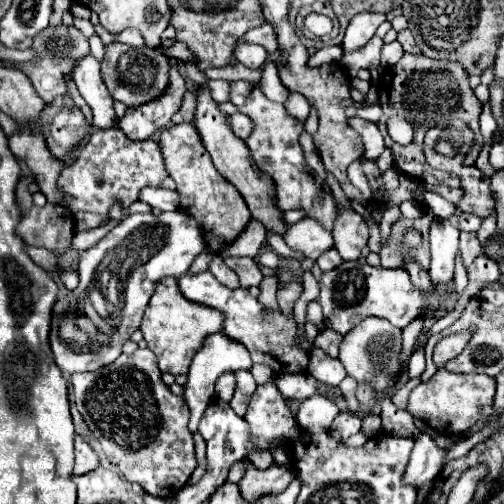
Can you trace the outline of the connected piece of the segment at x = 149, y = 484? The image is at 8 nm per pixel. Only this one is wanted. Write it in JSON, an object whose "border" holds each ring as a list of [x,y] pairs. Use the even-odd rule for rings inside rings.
{"border":[[[136,350],[134,354],[122,354],[116,362],[96,370],[94,374],[72,374],[74,386],[74,402],[78,412],[84,416],[84,422],[92,430],[92,434],[100,440],[104,454],[108,460],[118,466],[128,482],[136,482],[148,492],[150,496],[170,498],[176,496],[180,488],[186,486],[190,474],[196,468],[194,456],[194,442],[192,434],[188,432],[188,406],[180,404],[180,398],[170,392],[170,388],[160,380],[160,368],[156,356],[146,350]]]}

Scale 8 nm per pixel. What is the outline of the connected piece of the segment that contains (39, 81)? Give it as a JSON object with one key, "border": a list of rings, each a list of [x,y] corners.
{"border":[[[48,26],[46,32],[40,32],[40,36],[36,36],[34,40],[34,46],[32,46],[38,56],[40,56],[40,64],[36,66],[24,66],[22,72],[26,72],[26,76],[32,80],[34,84],[34,90],[36,94],[44,100],[44,104],[52,104],[58,96],[64,96],[66,94],[66,80],[62,78],[64,74],[72,72],[76,60],[80,60],[80,56],[86,56],[90,54],[90,48],[88,48],[88,38],[84,38],[80,34],[80,30],[76,30],[74,26],[58,26],[58,28],[52,28]]]}

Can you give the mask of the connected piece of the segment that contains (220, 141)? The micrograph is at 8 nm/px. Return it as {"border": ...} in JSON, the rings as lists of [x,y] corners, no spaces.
{"border":[[[202,84],[202,90],[198,94],[198,108],[196,108],[194,124],[196,124],[196,130],[200,132],[200,138],[206,146],[206,150],[212,156],[212,162],[214,162],[216,170],[238,188],[238,192],[244,196],[250,212],[252,212],[252,218],[262,222],[268,232],[274,232],[274,234],[282,236],[286,232],[286,224],[282,220],[282,210],[276,208],[274,180],[256,166],[256,162],[252,160],[246,144],[238,136],[234,136],[234,132],[226,124],[226,114],[220,112],[218,104],[210,98],[210,90],[208,90],[206,84]]]}

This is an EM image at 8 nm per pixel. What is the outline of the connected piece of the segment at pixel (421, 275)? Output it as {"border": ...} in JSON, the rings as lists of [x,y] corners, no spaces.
{"border":[[[408,262],[406,266],[402,266],[404,270],[408,270],[408,274],[410,274],[410,278],[412,278],[412,282],[418,286],[418,288],[424,288],[424,290],[432,290],[434,286],[432,286],[432,282],[430,282],[430,274],[428,274],[428,270],[424,270],[424,268],[420,268],[416,262],[412,264],[412,262]]]}

